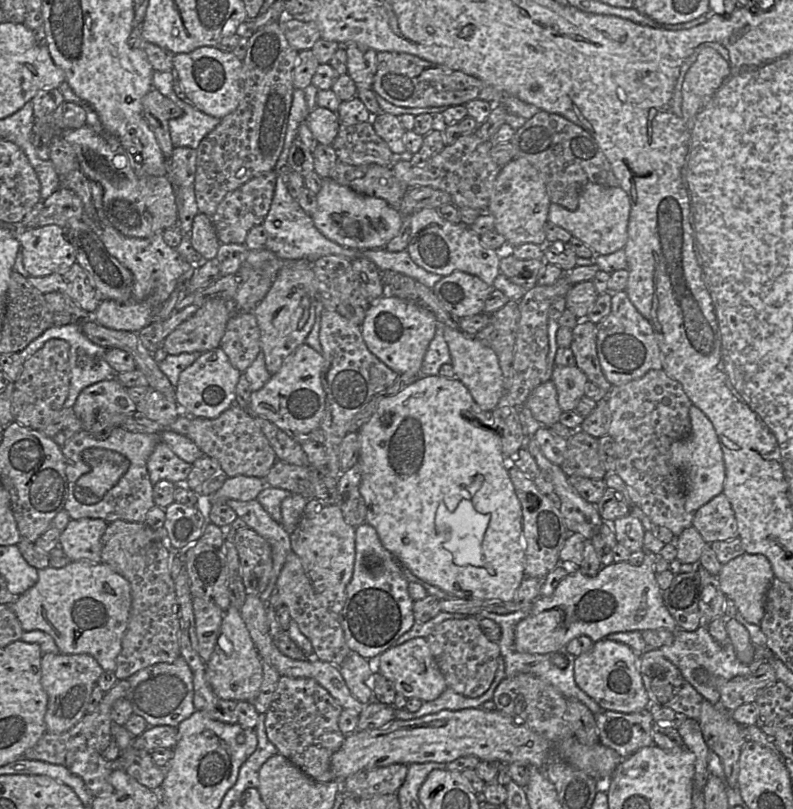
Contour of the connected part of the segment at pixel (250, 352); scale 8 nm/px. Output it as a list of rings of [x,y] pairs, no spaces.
[[[253,311],[233,312],[219,347],[236,369],[245,372],[261,351],[260,330]]]

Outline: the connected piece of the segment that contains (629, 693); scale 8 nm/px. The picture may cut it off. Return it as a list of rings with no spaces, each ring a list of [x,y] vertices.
[[[601,639],[574,659],[576,685],[603,710],[632,713],[648,708],[650,699],[642,683],[639,655],[628,645]]]

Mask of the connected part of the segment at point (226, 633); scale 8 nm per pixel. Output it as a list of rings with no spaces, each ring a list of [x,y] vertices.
[[[230,606],[224,612],[220,633],[206,667],[207,680],[219,698],[253,702],[258,695],[263,680],[262,660],[239,609]]]

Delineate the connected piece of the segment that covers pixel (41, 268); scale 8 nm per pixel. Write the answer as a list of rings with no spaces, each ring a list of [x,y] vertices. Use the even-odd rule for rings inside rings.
[[[58,225],[28,228],[16,237],[22,247],[25,270],[33,277],[65,271],[76,262],[67,230]]]

